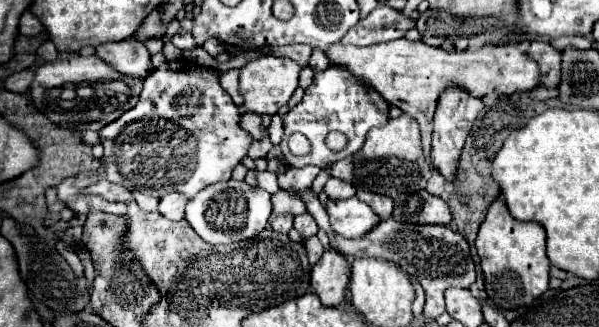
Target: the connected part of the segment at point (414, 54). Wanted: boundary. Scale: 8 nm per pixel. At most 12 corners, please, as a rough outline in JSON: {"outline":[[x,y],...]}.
{"outline":[[396,39],[334,43],[344,65],[422,129],[450,85],[474,97],[538,87],[516,45],[444,51]]}

